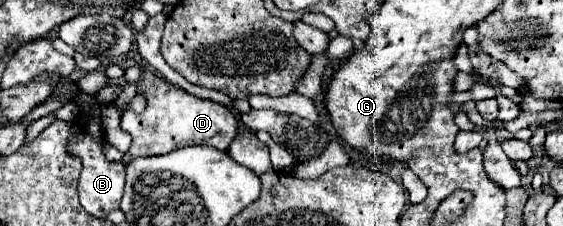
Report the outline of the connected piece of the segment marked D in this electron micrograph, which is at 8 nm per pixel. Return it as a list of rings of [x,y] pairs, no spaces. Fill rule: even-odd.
[[[141,68],[137,92],[147,100],[145,110],[141,114],[127,110],[121,116],[121,128],[133,136],[133,144],[129,148],[131,156],[159,156],[193,144],[207,144],[217,150],[227,150],[233,136],[237,134],[239,122],[229,108],[213,100],[197,98],[179,86],[167,84],[147,68]]]

